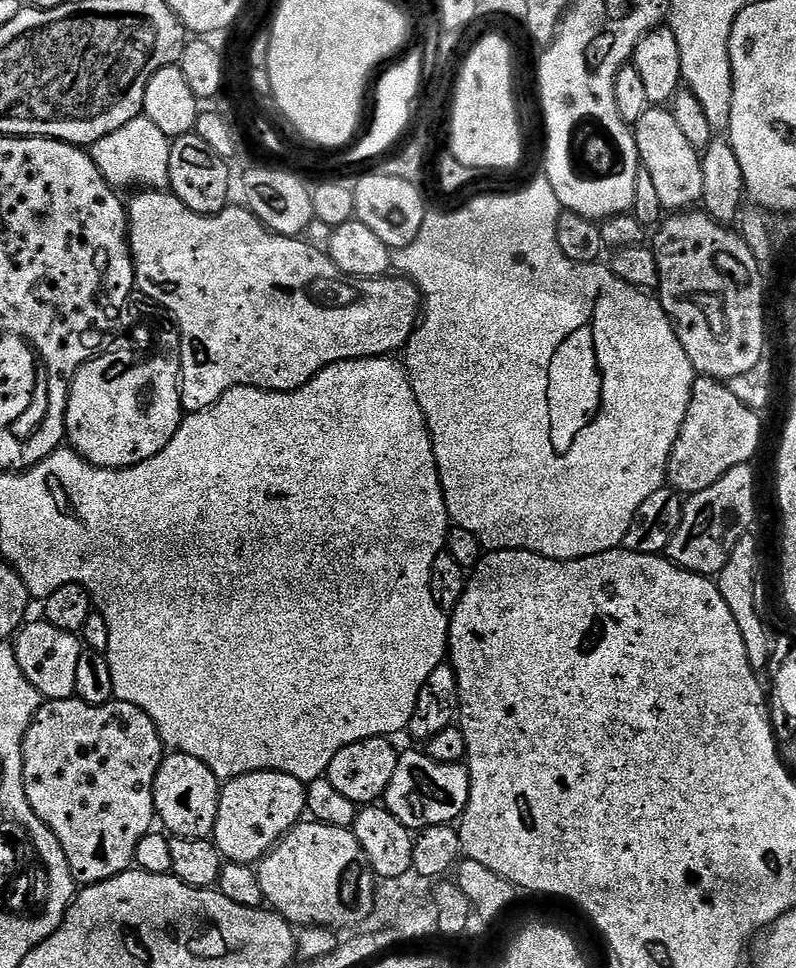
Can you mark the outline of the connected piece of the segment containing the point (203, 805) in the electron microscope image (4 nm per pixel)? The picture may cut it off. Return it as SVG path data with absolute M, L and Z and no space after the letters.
M169 751L154 778L154 802L159 823L164 823L163 827L172 836L209 839L218 818L221 787L222 781L206 762L190 758L190 754Z

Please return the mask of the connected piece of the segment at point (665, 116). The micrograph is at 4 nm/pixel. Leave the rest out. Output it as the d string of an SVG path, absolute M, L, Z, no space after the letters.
M649 106L638 118L634 125L636 145L640 155L640 167L650 174L654 182L655 192L663 211L675 214L685 210L692 210L702 201L702 166L701 153L690 146L674 114L664 106Z

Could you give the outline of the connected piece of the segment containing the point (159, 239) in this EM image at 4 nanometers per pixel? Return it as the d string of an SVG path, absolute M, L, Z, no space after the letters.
M168 190L137 191L132 204L127 205L128 223L130 225L130 243L132 245L132 265L136 267L136 288L151 303L174 314L176 325L180 327L180 378L182 381L182 408L185 413L206 410L226 394L226 390L240 384L249 384L255 388L267 388L270 392L292 392L308 384L320 373L322 368L331 368L339 360L365 360L367 356L396 354L405 347L408 339L418 327L422 316L422 297L419 288L407 278L389 274L375 280L357 280L342 278L338 266L327 252L313 248L302 238L294 236L277 236L265 228L254 213L247 207L223 208L217 216L203 216L192 212Z

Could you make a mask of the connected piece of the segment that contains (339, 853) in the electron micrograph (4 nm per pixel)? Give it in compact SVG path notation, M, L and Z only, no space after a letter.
M301 822L259 861L258 871L265 901L293 926L343 930L373 915L378 880L358 838L347 828Z

